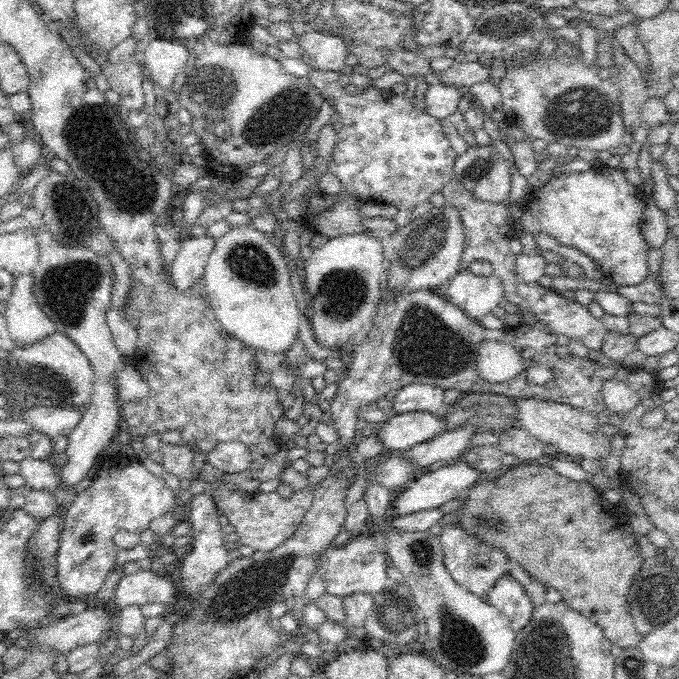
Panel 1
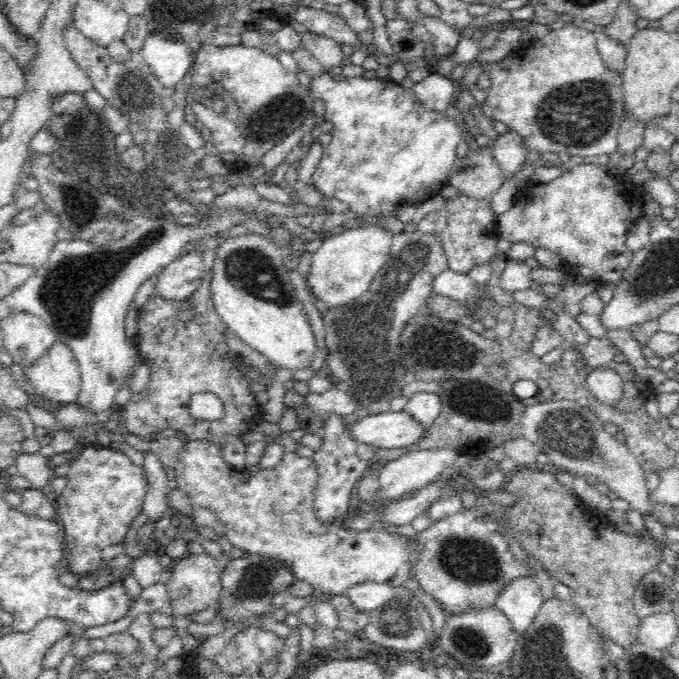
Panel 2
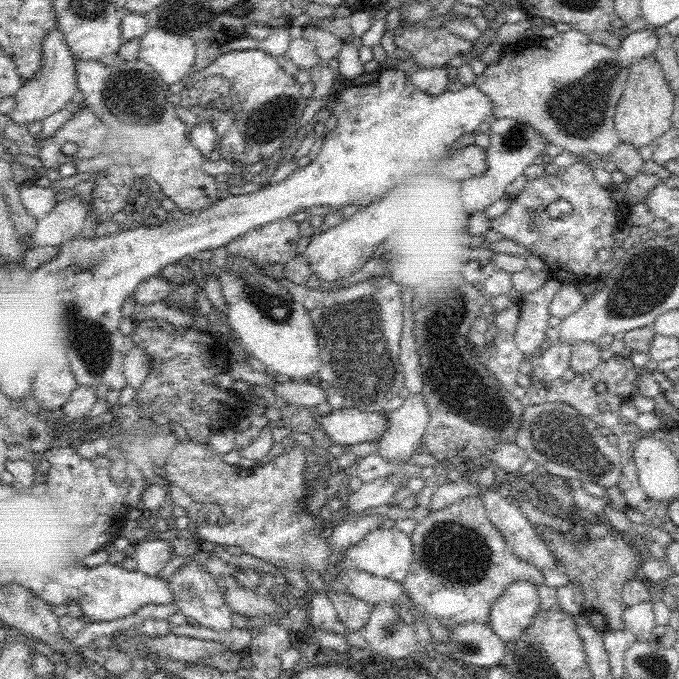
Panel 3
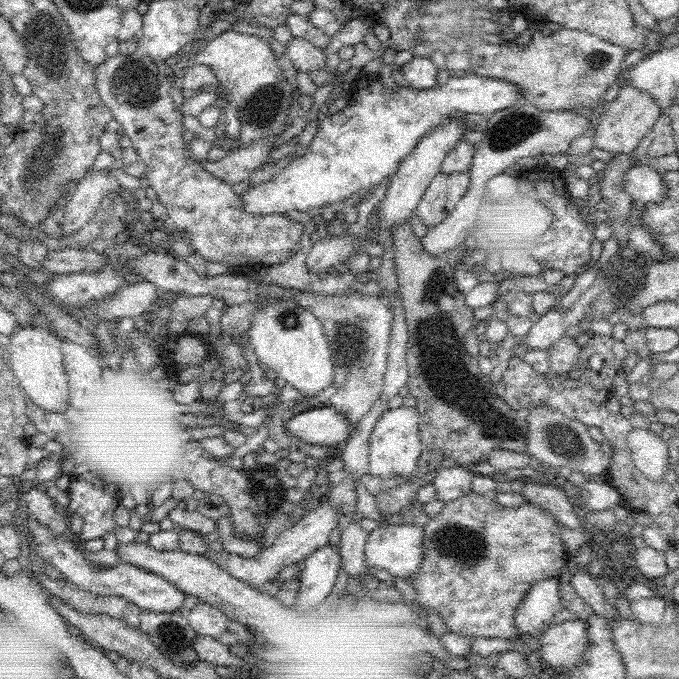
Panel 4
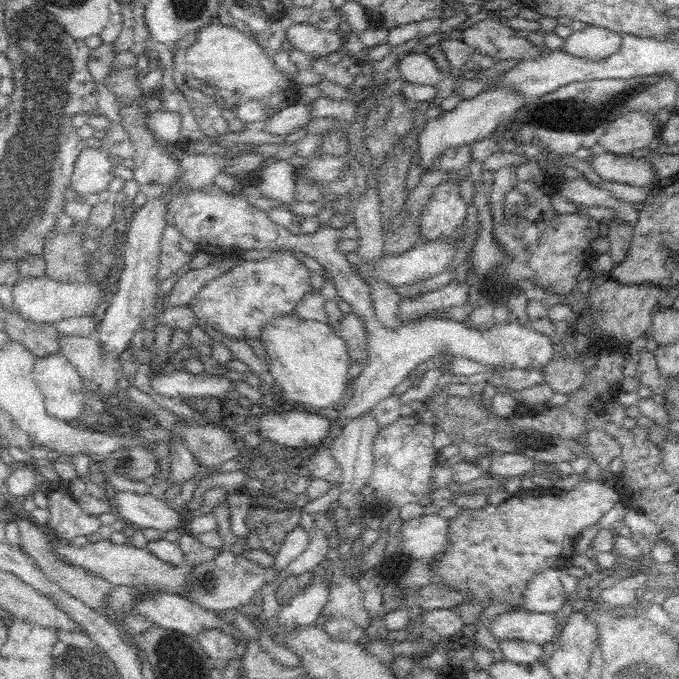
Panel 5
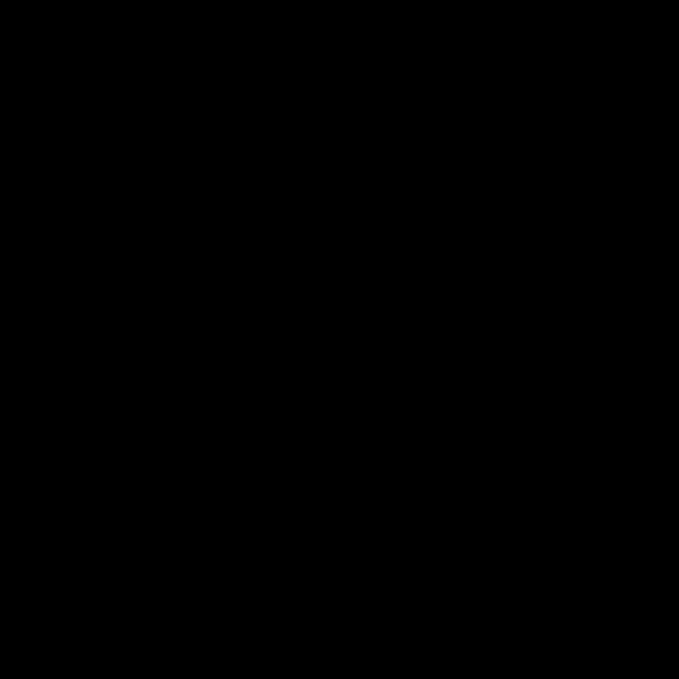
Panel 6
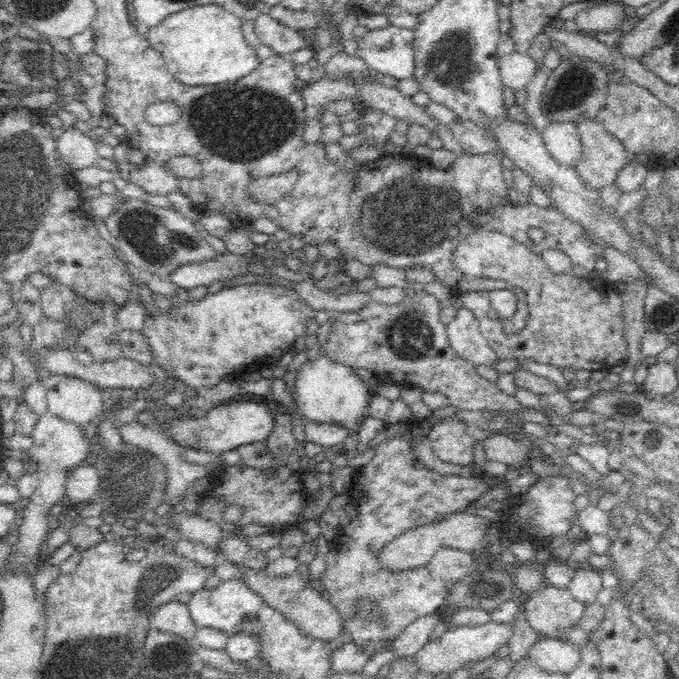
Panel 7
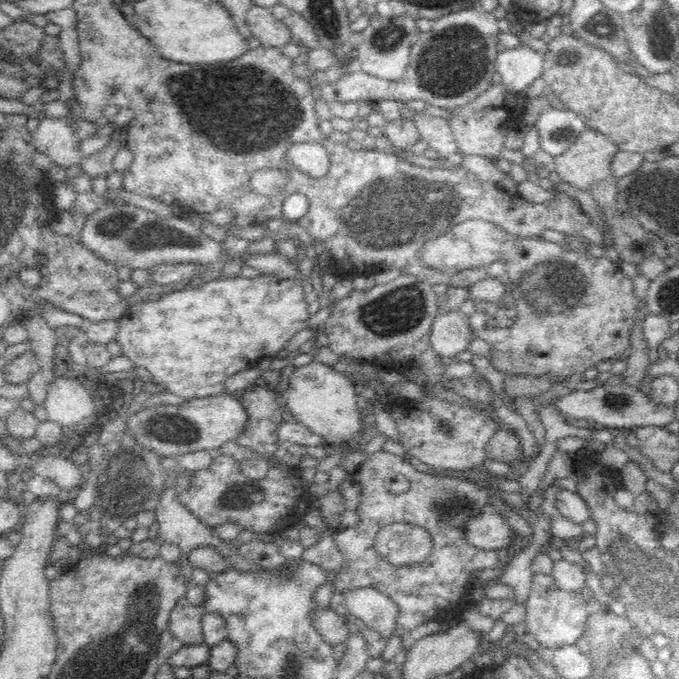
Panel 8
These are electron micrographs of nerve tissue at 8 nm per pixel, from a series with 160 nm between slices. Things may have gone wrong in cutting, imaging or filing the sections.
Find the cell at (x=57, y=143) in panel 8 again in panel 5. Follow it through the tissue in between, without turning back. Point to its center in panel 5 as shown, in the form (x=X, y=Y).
(x=93, y=172)

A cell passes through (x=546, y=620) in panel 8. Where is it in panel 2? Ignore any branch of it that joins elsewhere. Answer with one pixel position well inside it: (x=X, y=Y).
(x=521, y=601)

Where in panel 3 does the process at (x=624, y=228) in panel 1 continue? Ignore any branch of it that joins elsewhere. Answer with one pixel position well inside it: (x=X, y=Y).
(x=570, y=247)

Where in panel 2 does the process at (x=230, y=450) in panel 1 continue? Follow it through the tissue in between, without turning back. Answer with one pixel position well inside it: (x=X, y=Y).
(x=271, y=514)

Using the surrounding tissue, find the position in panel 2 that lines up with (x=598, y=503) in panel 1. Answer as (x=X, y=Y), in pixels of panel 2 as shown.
(x=596, y=504)

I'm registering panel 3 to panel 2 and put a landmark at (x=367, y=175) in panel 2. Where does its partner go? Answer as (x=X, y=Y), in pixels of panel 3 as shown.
(x=368, y=171)

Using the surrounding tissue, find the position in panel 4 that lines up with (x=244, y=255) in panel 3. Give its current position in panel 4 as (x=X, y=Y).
(x=252, y=252)

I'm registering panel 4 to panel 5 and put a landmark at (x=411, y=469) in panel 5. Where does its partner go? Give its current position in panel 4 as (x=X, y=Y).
(x=400, y=467)

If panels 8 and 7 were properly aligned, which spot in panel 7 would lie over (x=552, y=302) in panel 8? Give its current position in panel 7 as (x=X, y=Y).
(x=543, y=315)

